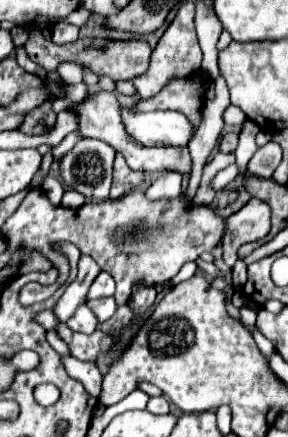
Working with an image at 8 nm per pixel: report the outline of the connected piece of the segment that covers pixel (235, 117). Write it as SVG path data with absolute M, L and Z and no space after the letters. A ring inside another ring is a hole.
M230 105L230 107L224 111L224 121L226 121L226 125L242 125L244 119L246 119L246 115L244 115L238 107L234 107L234 105Z

